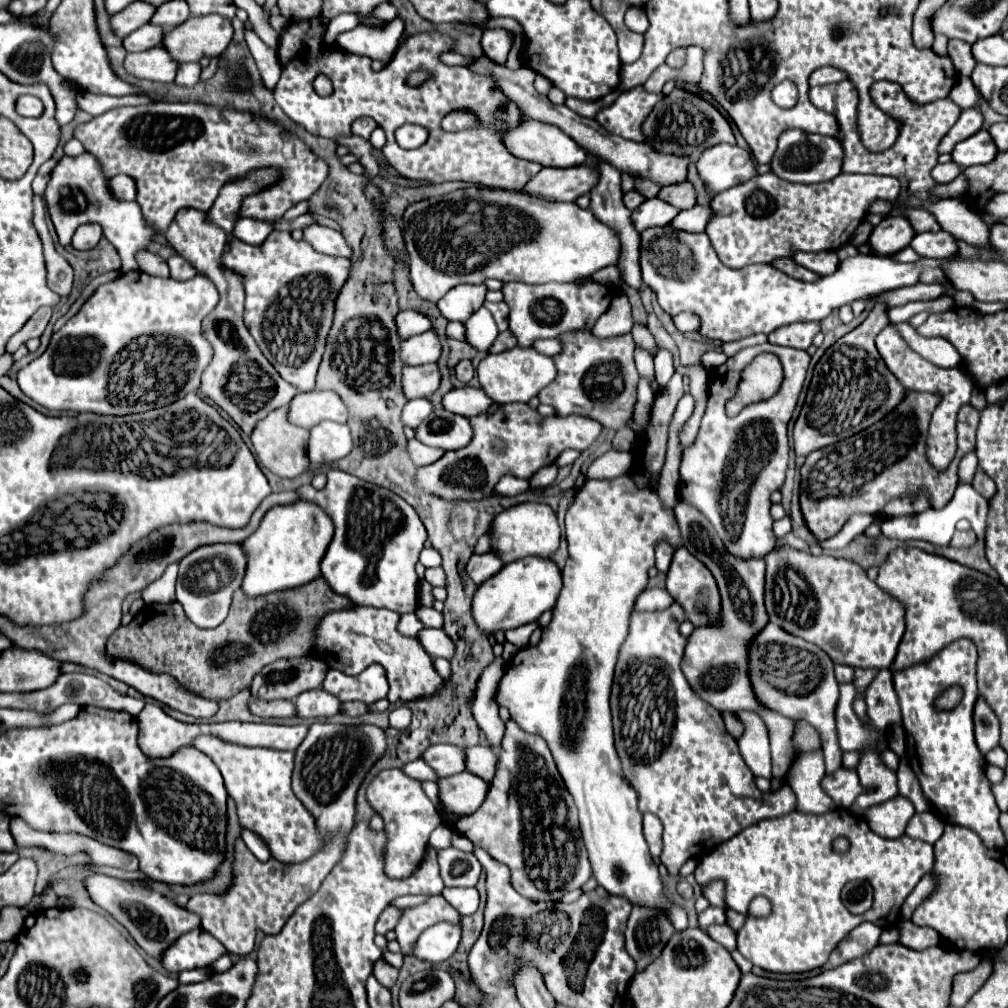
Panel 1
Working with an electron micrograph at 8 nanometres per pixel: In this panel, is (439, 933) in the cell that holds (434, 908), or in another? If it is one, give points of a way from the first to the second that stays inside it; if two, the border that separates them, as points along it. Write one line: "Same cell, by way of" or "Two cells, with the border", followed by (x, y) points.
Two cells, with the border (412, 956), (416, 942), (430, 926), (441, 921), (452, 921), (455, 923), (461, 921)

